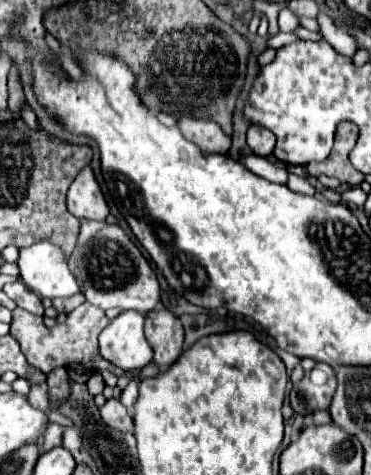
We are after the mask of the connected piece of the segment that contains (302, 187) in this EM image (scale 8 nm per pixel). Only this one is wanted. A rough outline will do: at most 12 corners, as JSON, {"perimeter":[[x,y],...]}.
{"perimeter":[[288,175],[288,189],[314,195],[314,187],[298,177]]}

